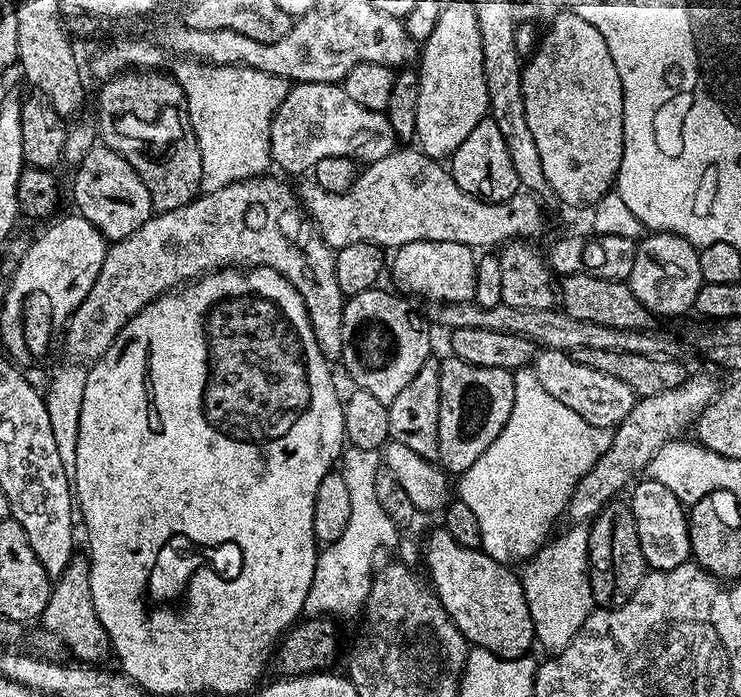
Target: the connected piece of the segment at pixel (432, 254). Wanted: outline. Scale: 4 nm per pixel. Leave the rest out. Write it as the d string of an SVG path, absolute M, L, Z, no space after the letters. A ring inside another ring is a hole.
M419 240L395 249L390 260L390 276L397 280L405 293L425 296L428 302L449 304L450 302L473 301L475 298L475 272L477 253L458 242L434 242Z

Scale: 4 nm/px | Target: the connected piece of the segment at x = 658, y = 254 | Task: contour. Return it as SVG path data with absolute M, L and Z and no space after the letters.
M673 232L645 235L636 245L634 270L630 270L630 278L626 283L634 298L638 298L638 302L642 302L642 306L646 306L653 317L691 313L700 285L704 283L699 251L689 240Z

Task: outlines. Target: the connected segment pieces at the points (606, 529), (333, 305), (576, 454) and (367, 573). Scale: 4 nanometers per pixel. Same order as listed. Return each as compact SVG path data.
M609 500L591 521L588 529L588 577L596 608L617 608L630 600L644 581L646 565L638 546L638 526L634 526L631 503Z
M272 175L239 180L230 186L222 186L222 190L204 192L186 206L178 206L178 210L156 212L142 226L138 226L130 238L115 241L102 262L102 270L98 270L94 286L90 286L90 294L86 294L78 310L74 310L63 333L63 343L68 343L69 350L76 355L73 357L84 362L99 360L134 314L141 312L152 300L167 296L169 292L209 272L221 268L273 268L291 282L294 290L298 290L308 311L314 338L324 357L330 362L339 361L342 357L342 314L346 297L342 290L338 290L338 278L334 278L336 253L316 231L294 188L279 180L284 179L279 175Z
M531 367L519 369L514 375L514 410L510 410L506 426L502 426L498 438L486 446L486 454L482 454L479 464L470 466L470 470L458 476L458 498L466 502L466 506L470 506L478 517L478 526L482 530L480 548L484 553L499 564L509 566L517 566L523 560L530 559L539 550L548 527L562 516L577 482L591 470L602 454L606 454L612 434L613 429L599 428L586 422L586 418L578 418L570 406L562 406L558 398L546 394Z
M351 446L345 447L338 461L338 471L342 474L348 491L350 518L346 522L346 530L342 530L342 538L327 545L316 557L314 582L310 582L310 594L306 594L304 603L304 612L309 617L359 617L370 594L372 573L378 567L376 555L383 548L392 548L396 544L398 526L390 522L390 518L386 518L386 513L382 511L382 506L378 506L374 486L370 483L370 477L380 467L382 456L379 451L362 450Z

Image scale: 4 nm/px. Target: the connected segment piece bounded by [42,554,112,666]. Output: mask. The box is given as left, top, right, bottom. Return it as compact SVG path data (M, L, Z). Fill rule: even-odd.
M73 555L71 562L60 577L55 579L52 593L46 602L46 610L42 617L42 627L50 634L57 636L65 649L72 652L77 661L89 666L99 665L100 660L110 656L112 644L108 641L106 630L94 610L94 598L90 590L90 561L87 555Z

